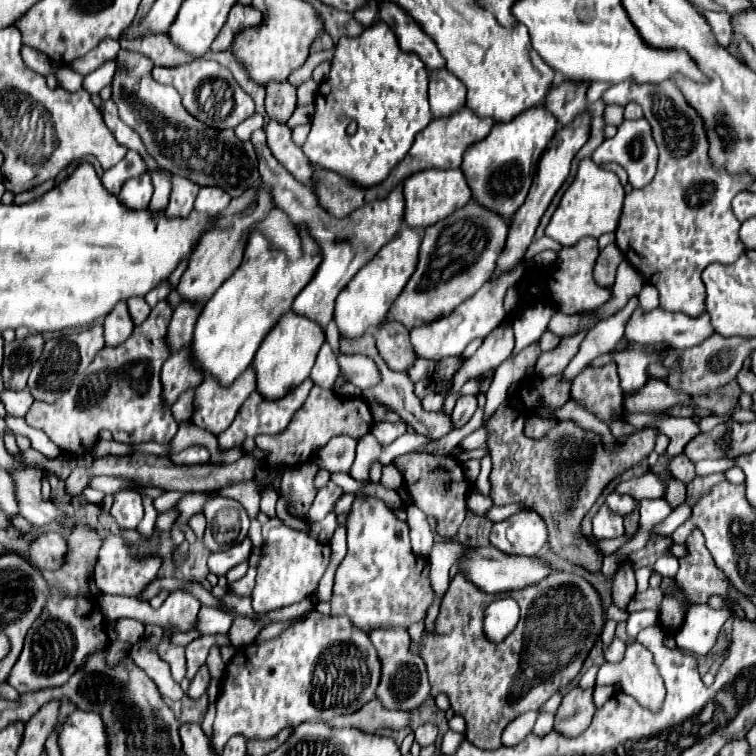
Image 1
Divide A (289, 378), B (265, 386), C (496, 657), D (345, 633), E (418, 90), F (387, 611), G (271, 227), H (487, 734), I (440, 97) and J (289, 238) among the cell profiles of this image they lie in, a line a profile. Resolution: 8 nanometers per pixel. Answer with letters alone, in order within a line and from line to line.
A B
C H
D
E
F
G J
I

